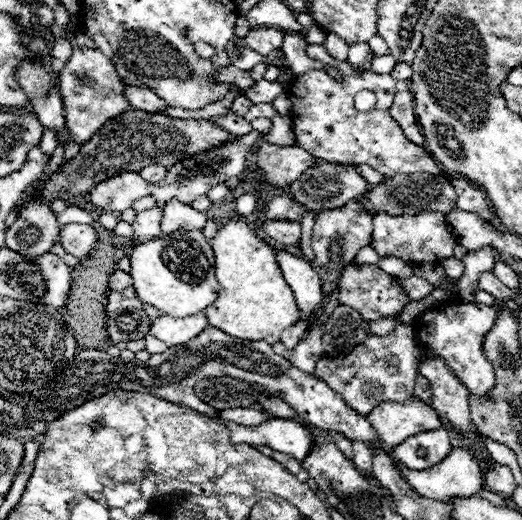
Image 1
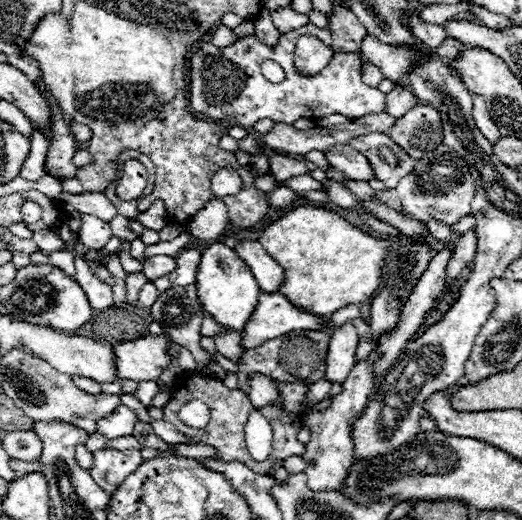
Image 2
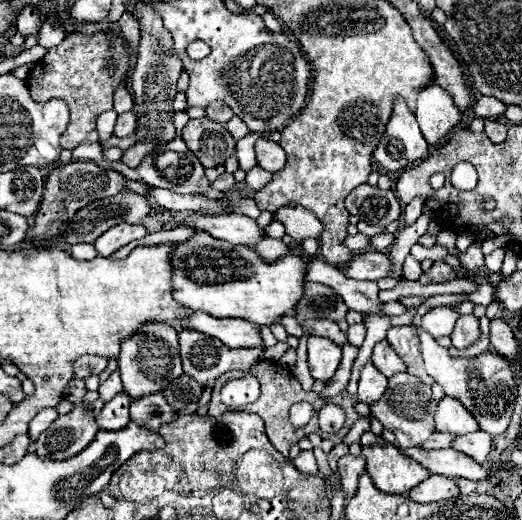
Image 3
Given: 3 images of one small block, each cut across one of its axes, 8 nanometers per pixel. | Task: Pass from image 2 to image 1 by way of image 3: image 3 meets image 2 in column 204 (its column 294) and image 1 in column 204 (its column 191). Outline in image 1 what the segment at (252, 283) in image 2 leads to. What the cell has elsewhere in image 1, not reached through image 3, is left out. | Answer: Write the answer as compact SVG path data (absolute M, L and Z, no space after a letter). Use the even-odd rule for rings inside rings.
M176 230L134 246L130 252L130 266L136 296L176 318L202 312L216 300L220 290L214 276L212 246L200 230Z

